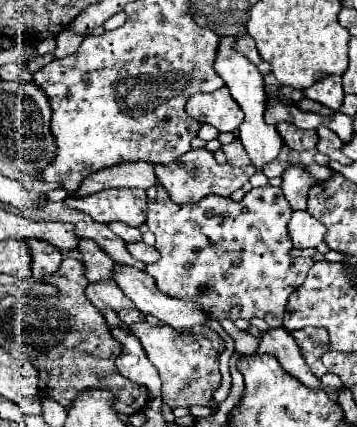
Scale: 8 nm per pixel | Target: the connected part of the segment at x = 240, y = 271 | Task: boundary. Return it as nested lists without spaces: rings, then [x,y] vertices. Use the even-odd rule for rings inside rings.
[[[271,184],[263,188],[253,188],[243,200],[235,202],[231,198],[221,198],[209,194],[195,202],[193,206],[175,206],[169,200],[169,194],[161,186],[151,186],[147,190],[149,212],[147,226],[155,234],[155,248],[161,252],[161,258],[155,264],[149,264],[145,272],[155,278],[157,288],[173,298],[187,298],[201,304],[215,320],[251,320],[263,318],[271,328],[283,326],[283,312],[289,294],[305,280],[309,268],[315,264],[313,258],[293,258],[291,240],[287,236],[287,222],[291,218],[291,206],[285,202],[281,188]]]

